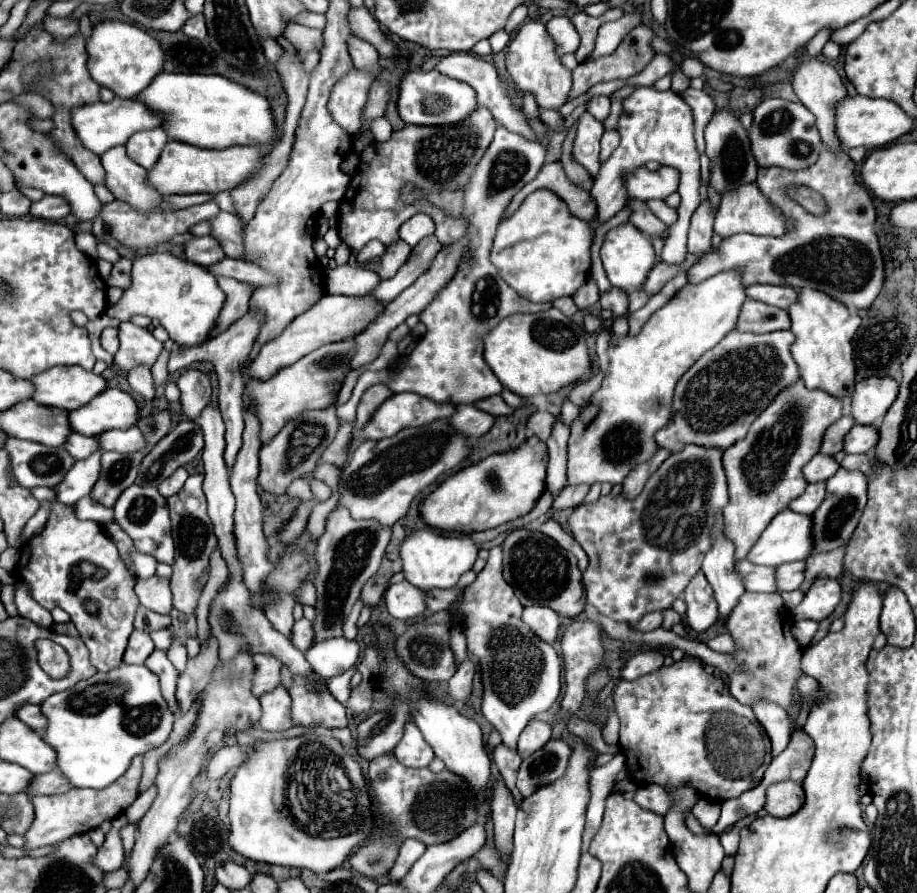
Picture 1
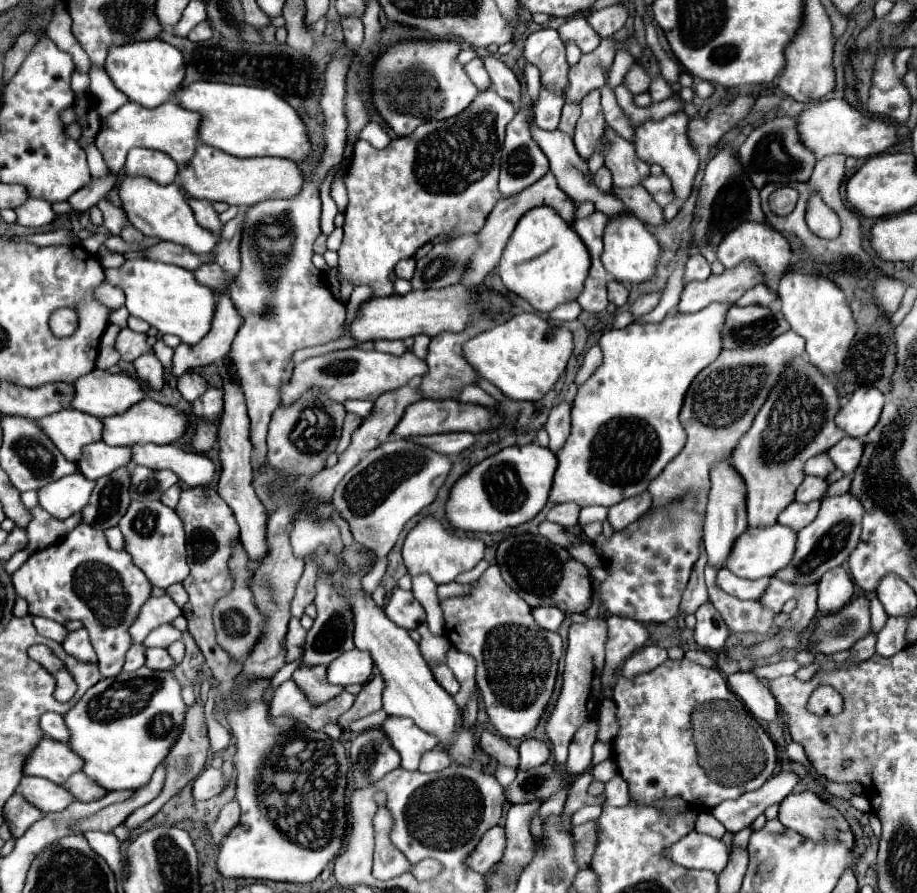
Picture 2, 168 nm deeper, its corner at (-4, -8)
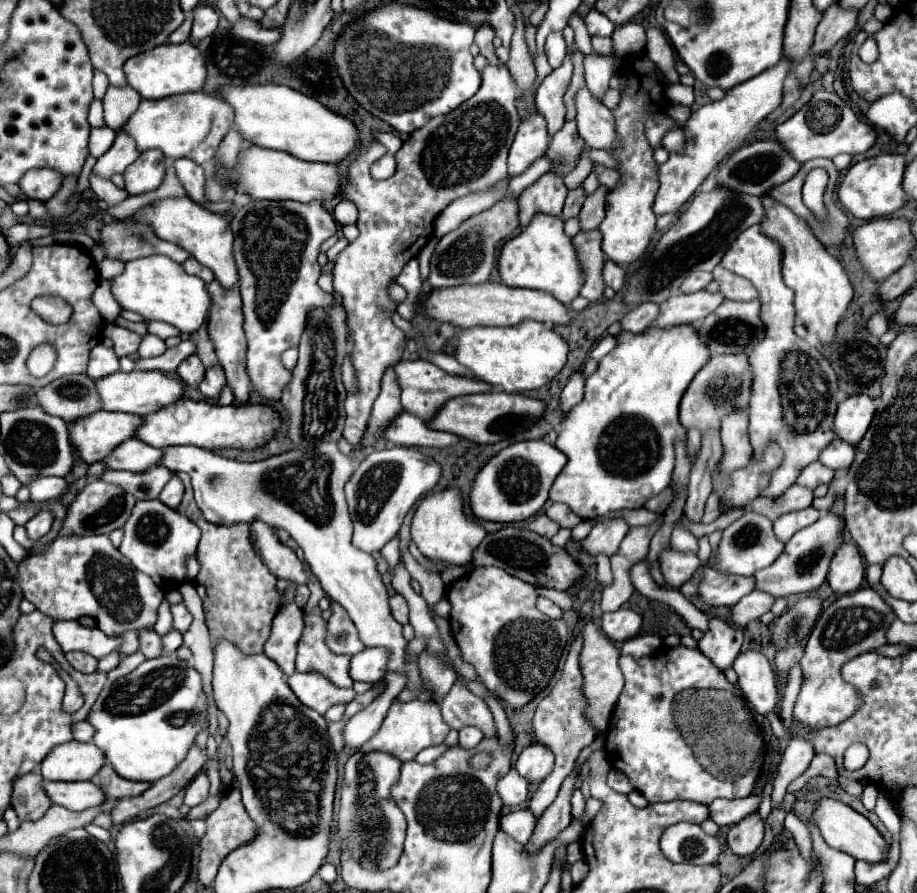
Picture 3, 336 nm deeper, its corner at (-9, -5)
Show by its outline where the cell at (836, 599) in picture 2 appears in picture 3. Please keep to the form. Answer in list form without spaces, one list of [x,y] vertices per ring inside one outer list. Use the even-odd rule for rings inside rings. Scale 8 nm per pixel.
[[[842,544],[838,552],[834,554],[834,560],[830,562],[828,572],[828,584],[834,592],[848,594],[860,588],[864,580],[864,560],[856,548],[856,544]]]

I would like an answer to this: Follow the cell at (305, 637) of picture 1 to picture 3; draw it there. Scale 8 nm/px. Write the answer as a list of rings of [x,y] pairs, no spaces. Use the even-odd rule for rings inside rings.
[[[294,602],[284,604],[276,614],[272,622],[272,632],[264,644],[264,654],[274,660],[286,676],[294,674],[296,642],[302,634],[302,628],[302,610]]]

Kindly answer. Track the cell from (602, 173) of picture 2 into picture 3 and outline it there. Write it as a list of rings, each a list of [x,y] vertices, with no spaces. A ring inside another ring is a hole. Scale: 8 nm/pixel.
[[[600,186],[592,196],[586,198],[582,212],[578,216],[580,220],[580,230],[588,232],[588,230],[596,230],[600,226],[600,222],[604,220],[604,200],[606,200],[606,188]]]

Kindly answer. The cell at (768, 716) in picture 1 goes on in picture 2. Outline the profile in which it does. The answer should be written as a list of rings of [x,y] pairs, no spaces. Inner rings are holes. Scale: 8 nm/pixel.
[[[733,673],[727,677],[729,687],[739,695],[739,699],[747,705],[747,709],[753,713],[755,719],[761,721],[777,721],[779,719],[779,707],[771,691],[759,683],[759,679],[753,673]]]

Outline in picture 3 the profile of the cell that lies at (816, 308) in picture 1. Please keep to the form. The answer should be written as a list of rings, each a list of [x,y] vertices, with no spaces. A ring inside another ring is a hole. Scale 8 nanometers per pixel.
[[[762,196],[762,206],[764,216],[760,222],[760,230],[764,236],[772,238],[782,246],[782,276],[786,286],[794,290],[796,316],[810,332],[818,334],[818,340],[822,344],[828,344],[834,340],[836,326],[852,300],[852,284],[840,260],[830,254],[828,248],[812,234],[806,220],[802,220],[790,208],[770,196]]]

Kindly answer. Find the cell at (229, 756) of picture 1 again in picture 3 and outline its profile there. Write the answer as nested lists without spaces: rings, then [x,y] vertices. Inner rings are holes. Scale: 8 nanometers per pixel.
[[[200,772],[186,788],[186,794],[184,794],[184,804],[186,806],[198,806],[200,802],[204,802],[208,798],[208,788],[210,788],[210,782],[208,782],[208,776],[204,772]]]

